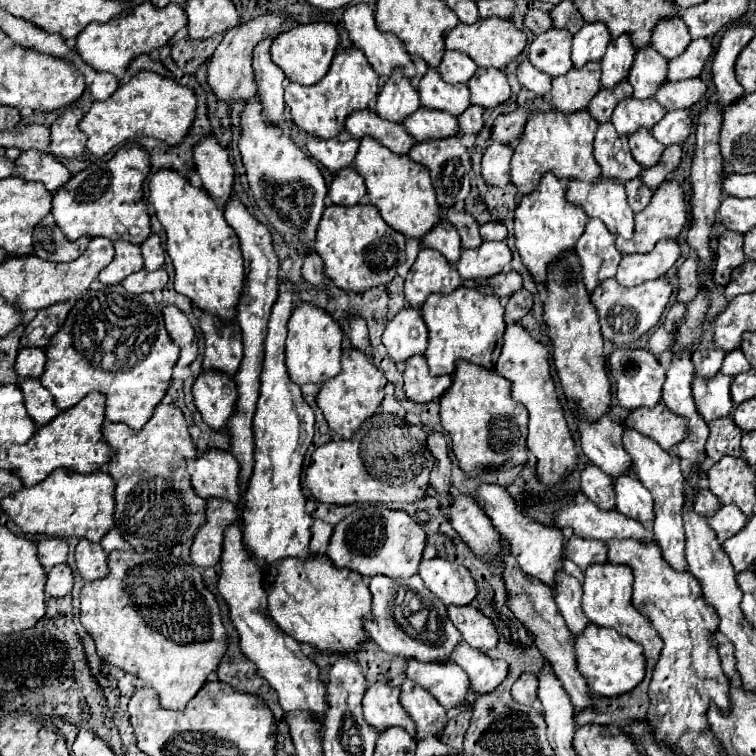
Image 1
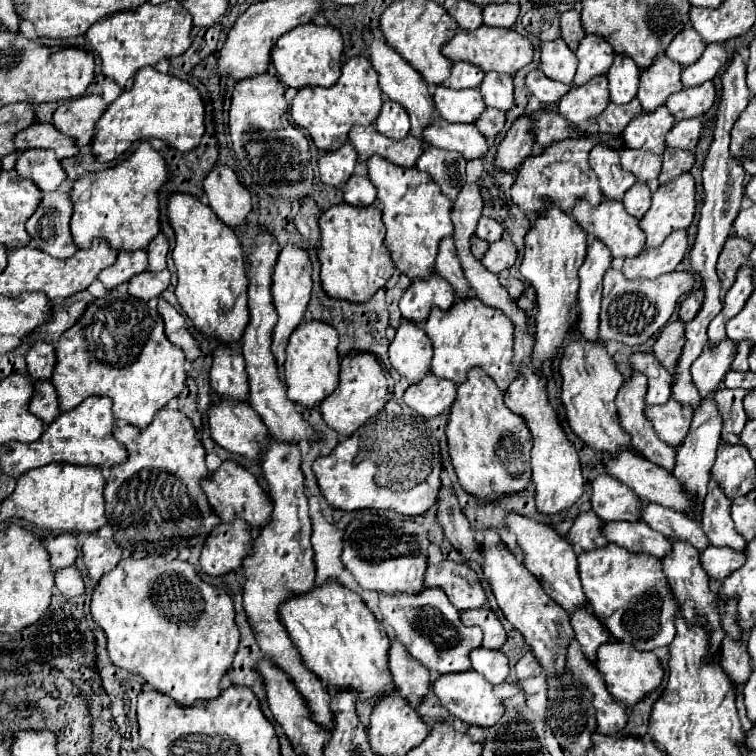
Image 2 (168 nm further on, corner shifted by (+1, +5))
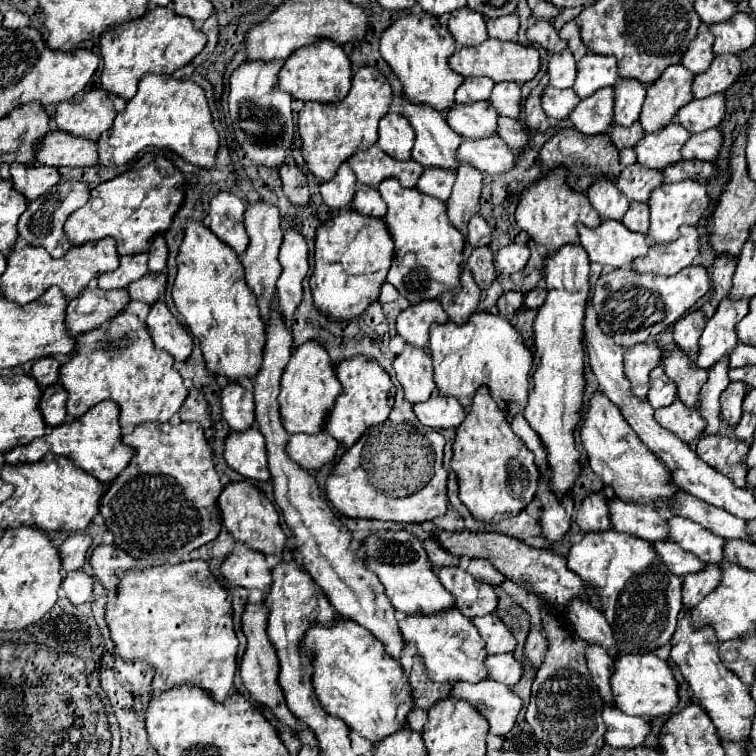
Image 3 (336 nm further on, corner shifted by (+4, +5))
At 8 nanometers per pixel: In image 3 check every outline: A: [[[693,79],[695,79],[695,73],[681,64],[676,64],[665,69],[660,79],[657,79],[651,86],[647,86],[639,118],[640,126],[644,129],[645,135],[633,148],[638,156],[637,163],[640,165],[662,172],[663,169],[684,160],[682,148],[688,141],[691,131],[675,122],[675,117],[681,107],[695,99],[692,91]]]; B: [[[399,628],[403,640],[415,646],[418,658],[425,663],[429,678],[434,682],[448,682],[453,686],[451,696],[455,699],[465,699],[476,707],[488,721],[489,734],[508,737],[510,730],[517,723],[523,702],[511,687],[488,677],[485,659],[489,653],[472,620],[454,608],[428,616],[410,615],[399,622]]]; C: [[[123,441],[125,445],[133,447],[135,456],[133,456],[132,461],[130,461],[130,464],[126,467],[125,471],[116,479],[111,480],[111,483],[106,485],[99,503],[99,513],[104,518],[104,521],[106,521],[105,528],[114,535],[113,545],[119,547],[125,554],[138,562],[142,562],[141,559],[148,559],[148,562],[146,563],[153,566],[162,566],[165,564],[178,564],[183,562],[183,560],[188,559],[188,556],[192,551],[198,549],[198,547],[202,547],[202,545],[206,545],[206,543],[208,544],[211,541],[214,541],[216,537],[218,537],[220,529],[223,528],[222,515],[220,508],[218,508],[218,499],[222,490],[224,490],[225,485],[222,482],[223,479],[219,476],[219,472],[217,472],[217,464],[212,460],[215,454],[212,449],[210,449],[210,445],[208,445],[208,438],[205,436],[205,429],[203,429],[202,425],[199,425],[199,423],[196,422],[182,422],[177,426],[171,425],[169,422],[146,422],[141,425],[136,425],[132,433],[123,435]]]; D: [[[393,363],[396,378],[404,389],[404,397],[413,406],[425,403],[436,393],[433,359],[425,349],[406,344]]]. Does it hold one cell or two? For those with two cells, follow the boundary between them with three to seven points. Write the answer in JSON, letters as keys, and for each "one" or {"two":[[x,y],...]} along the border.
{"A":{"two":[[674,122],[670,122],[654,132],[645,133]]},"B":{"two":[[488,678],[478,682],[458,681],[453,686]]},"C":"one","D":"one"}

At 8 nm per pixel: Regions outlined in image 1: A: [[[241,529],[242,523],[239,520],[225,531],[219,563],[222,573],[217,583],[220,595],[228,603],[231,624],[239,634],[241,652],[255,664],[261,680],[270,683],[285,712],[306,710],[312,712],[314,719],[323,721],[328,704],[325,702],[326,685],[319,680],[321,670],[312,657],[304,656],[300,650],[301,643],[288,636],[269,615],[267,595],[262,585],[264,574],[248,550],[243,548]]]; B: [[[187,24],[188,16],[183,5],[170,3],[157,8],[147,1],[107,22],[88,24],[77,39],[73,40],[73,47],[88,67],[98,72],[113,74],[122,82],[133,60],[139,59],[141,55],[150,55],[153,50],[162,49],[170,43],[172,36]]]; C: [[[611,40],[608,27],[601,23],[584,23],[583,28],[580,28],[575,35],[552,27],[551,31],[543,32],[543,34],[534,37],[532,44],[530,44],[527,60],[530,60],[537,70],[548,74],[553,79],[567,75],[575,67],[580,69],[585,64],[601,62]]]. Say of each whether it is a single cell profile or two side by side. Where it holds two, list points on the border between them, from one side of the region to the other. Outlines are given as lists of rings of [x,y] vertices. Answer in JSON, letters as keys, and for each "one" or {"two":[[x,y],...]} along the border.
{"A":"one","B":"one","C":{"two":[[573,35],[570,46],[570,58],[575,66]]}}

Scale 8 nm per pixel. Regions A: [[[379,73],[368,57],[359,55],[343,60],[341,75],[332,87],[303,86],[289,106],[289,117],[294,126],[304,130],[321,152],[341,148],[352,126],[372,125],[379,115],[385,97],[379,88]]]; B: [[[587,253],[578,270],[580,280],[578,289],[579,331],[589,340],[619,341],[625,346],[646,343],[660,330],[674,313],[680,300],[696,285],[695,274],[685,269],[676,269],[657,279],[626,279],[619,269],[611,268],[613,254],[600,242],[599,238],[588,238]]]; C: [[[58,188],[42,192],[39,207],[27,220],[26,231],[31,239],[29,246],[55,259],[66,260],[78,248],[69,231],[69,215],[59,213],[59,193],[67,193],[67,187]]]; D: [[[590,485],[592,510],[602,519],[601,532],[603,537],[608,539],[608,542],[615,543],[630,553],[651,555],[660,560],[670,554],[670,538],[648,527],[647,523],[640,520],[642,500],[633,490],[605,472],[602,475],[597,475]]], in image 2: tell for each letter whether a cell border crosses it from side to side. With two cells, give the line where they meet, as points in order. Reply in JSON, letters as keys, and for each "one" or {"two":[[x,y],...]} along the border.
{"A":"one","B":{"two":[[610,268],[605,272],[601,282],[602,288],[597,327],[600,339]]},"C":"one","D":{"two":[[639,520],[620,520],[602,522]]}}

